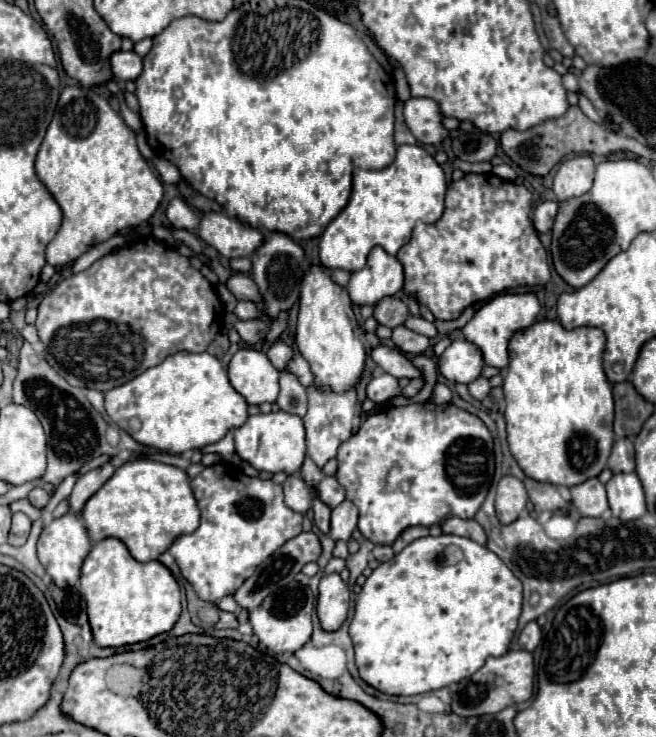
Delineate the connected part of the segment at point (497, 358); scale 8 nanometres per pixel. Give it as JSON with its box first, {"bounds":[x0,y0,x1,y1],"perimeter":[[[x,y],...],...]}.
{"bounds":[463,292,539,368],"perimeter":[[[525,292],[525,294],[497,294],[491,300],[487,300],[477,312],[475,316],[463,326],[463,338],[475,346],[481,348],[483,352],[483,360],[487,366],[495,366],[495,368],[507,368],[509,364],[509,356],[507,356],[507,344],[509,338],[515,330],[531,326],[539,314],[539,300],[535,294]]]}

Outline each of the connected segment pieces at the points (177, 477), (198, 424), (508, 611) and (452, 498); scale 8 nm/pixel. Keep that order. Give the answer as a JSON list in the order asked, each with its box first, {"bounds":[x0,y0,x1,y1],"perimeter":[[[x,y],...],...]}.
[{"bounds":[81,460,199,562],"perimeter":[[[133,460],[119,466],[87,500],[81,516],[93,542],[109,536],[119,538],[139,562],[157,560],[179,536],[199,528],[199,506],[187,472],[153,460]]]},{"bounds":[105,352,247,454],"perimeter":[[[177,352],[141,376],[105,394],[109,418],[139,444],[153,446],[169,454],[203,448],[221,440],[227,430],[239,428],[247,420],[247,402],[229,384],[221,362],[207,354]]]},{"bounds":[349,534,523,696],"perimeter":[[[441,534],[425,536],[405,546],[393,560],[379,564],[365,580],[349,636],[355,646],[359,676],[385,694],[413,696],[445,688],[475,674],[489,656],[503,656],[517,630],[523,588],[497,554],[471,538]]]},{"bounds":[337,404,493,544],"perimeter":[[[411,404],[371,414],[357,434],[339,446],[337,480],[359,508],[359,530],[373,544],[393,544],[409,526],[441,524],[447,516],[473,518],[493,480],[493,438],[485,424],[453,404]]]}]

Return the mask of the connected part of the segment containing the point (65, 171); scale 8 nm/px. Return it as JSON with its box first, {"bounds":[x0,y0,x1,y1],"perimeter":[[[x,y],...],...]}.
{"bounds":[35,86,163,266],"perimeter":[[[67,86],[39,148],[35,170],[63,210],[63,224],[47,244],[47,262],[65,266],[123,228],[147,222],[163,198],[163,184],[141,156],[133,130],[97,92]]]}

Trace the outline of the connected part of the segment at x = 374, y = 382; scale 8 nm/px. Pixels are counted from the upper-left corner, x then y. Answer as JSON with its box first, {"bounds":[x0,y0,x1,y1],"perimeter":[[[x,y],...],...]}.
{"bounds":[367,372,399,404],"perimeter":[[[379,372],[371,378],[371,382],[367,384],[367,398],[375,404],[383,404],[389,398],[399,394],[399,386],[397,386],[397,378],[387,374],[387,372]]]}

